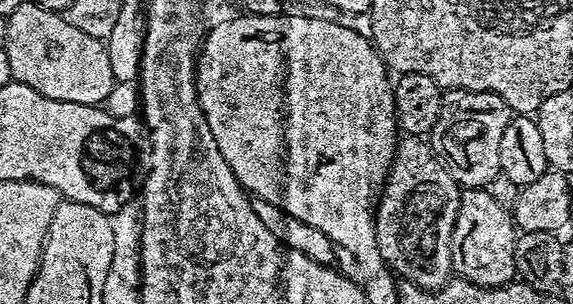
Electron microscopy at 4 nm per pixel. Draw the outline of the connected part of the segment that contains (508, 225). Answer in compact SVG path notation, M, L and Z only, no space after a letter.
M469 188L460 195L457 222L451 235L451 266L456 277L473 282L479 288L501 288L516 279L515 217L488 192L487 188Z

